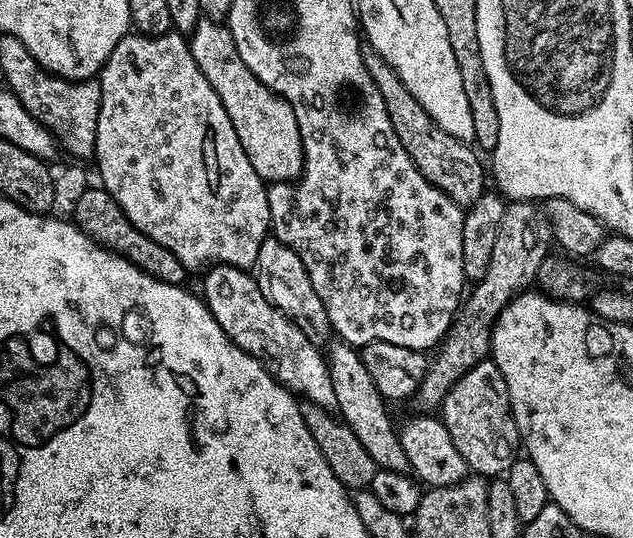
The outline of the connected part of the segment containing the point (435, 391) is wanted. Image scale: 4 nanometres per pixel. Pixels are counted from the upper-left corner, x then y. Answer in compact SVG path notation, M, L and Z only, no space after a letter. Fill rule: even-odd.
M511 200L507 202L507 207L505 208L505 216L501 216L501 228L497 228L497 240L493 243L493 256L489 259L489 272L485 272L485 276L481 279L478 279L474 283L475 286L470 287L469 293L462 299L461 309L456 313L455 321L451 323L451 328L447 332L446 338L443 339L441 345L438 347L437 353L439 355L436 358L433 358L433 361L428 365L427 371L425 372L425 376L421 380L421 384L419 385L419 392L417 395L417 402L420 402L423 405L423 408L431 408L427 406L435 406L438 407L440 403L442 403L443 398L449 392L449 388L453 388L453 384L456 380L460 378L462 374L467 372L469 368L476 366L478 362L484 361L491 353L491 328L495 325L495 321L499 319L499 314L506 308L506 306L511 302L511 299L515 297L517 294L522 294L524 291L528 289L534 283L535 277L537 276L537 268L541 268L541 260L545 260L548 256L549 251L553 246L553 235L551 232L551 222L547 218L546 209L540 208L539 210L534 201L531 200Z

